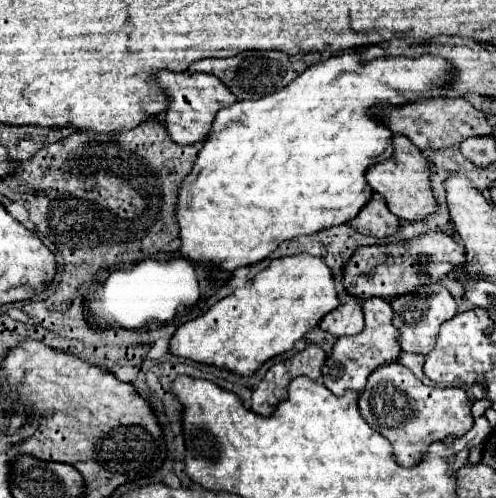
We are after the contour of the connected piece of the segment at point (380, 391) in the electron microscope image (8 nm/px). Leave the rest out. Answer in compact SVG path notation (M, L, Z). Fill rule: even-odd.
M399 361L385 363L369 375L367 387L359 395L359 411L375 431L389 439L393 459L403 467L415 465L429 443L451 433L461 437L473 425L471 401L461 387L427 387Z

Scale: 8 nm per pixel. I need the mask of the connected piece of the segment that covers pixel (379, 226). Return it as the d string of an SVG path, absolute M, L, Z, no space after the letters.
M373 193L369 203L355 215L355 219L349 221L349 227L355 227L355 231L363 235L373 237L387 237L397 231L399 219L387 209L385 199L379 193Z

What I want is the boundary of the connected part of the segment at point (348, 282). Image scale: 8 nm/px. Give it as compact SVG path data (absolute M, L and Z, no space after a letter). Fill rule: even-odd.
M431 231L427 235L417 235L417 239L393 241L387 245L359 247L353 257L343 267L345 291L359 297L383 297L393 299L407 291L415 291L421 285L433 285L445 275L449 275L465 259L465 247L459 235L447 235L443 231ZM369 275L369 277L357 277Z

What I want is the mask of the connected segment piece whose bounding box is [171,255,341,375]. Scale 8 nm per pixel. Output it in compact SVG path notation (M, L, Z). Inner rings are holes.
M313 255L279 257L249 279L243 289L235 289L201 317L183 323L171 339L171 353L251 375L267 359L289 351L339 303L331 269L323 259Z

